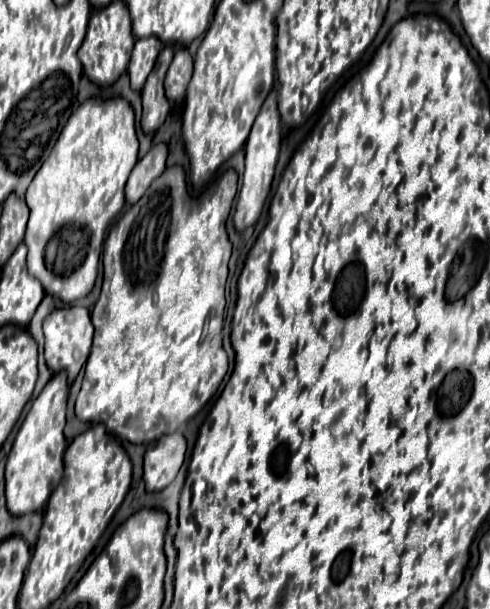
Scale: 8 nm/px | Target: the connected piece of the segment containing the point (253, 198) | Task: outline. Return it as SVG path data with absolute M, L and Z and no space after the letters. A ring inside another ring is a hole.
M274 88L268 94L268 98L264 100L260 114L256 116L256 122L248 136L248 142L244 146L246 170L244 170L244 178L242 178L242 190L238 196L236 212L234 212L236 230L244 230L244 228L252 226L262 212L262 206L268 198L270 184L274 178L274 168L276 168L276 160L278 160L278 152L280 152L280 140L282 140L282 128L280 128L280 112L278 112L278 90Z

